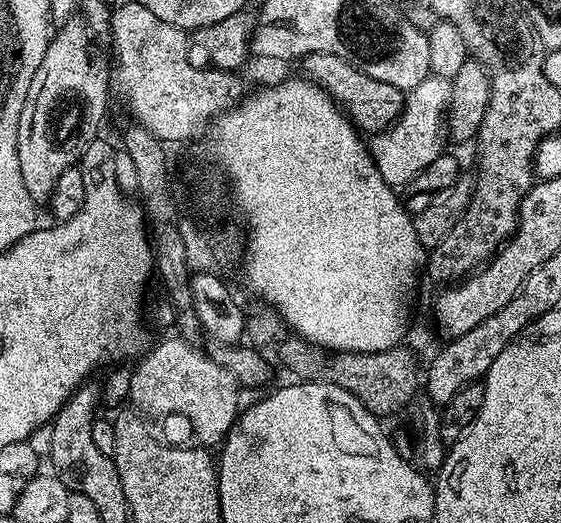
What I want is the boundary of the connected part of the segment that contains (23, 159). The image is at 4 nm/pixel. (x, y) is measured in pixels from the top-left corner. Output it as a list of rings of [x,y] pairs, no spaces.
[[[79,16],[71,17],[65,25],[58,27],[54,31],[51,41],[47,43],[45,48],[45,60],[41,60],[41,64],[29,84],[25,108],[21,108],[21,124],[17,128],[17,156],[21,164],[21,180],[25,180],[25,188],[29,191],[29,196],[37,204],[50,203],[53,188],[57,184],[57,180],[61,180],[61,172],[65,172],[70,166],[78,166],[88,144],[100,137],[99,129],[102,128],[103,117],[107,114],[107,70],[95,59],[94,41],[96,42],[96,39],[93,37],[90,28],[87,27],[86,21]]]

